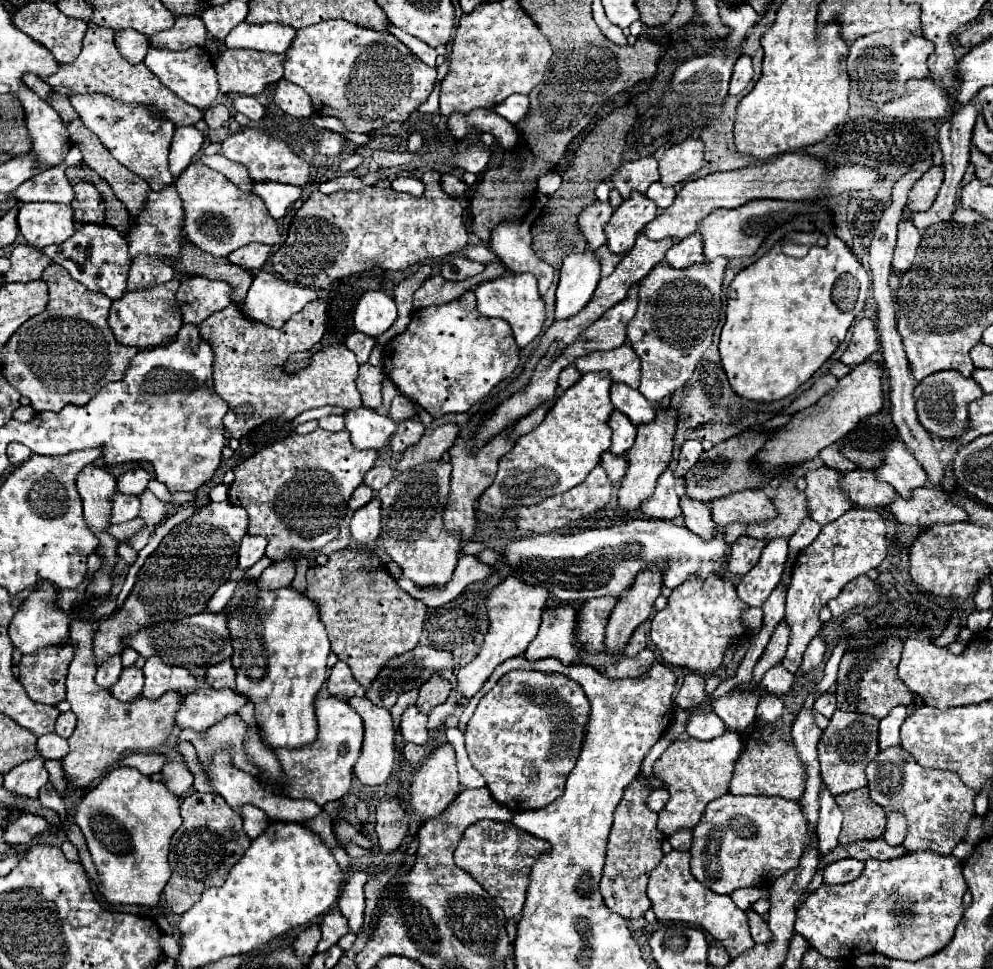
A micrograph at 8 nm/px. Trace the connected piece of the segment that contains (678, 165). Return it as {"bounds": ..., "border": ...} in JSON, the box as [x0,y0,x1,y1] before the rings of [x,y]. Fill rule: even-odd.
{"bounds":[658,138,704,186],"border":[[[686,138],[682,144],[666,148],[664,158],[658,162],[660,184],[674,186],[686,182],[702,166],[704,144],[698,138]]]}

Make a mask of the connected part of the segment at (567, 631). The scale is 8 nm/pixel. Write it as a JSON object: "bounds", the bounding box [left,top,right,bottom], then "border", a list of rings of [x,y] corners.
{"bounds":[526,604,580,666],"border":[[[562,604],[558,608],[546,608],[542,614],[542,624],[536,638],[528,644],[526,658],[558,658],[564,666],[574,664],[580,654],[580,644],[576,644],[578,612]]]}

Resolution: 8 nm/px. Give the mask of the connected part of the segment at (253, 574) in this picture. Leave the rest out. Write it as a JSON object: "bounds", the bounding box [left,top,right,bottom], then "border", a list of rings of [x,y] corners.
{"bounds":[244,556,272,582],"border":[[[264,556],[264,558],[262,558],[258,564],[254,564],[252,568],[248,568],[248,570],[246,570],[244,578],[246,578],[246,580],[250,580],[250,582],[258,580],[258,578],[260,578],[260,574],[262,574],[262,572],[264,572],[264,570],[266,570],[270,564],[272,564],[272,562],[270,562],[270,558],[266,558],[266,556]]]}

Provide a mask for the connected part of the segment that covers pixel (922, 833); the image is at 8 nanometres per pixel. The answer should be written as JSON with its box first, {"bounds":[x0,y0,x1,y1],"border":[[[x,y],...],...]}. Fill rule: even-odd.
{"bounds":[866,746,976,856],"border":[[[902,746],[880,750],[866,766],[870,798],[888,812],[902,812],[908,822],[908,834],[902,846],[910,850],[934,850],[948,856],[958,842],[966,838],[968,824],[976,816],[976,790],[968,790],[958,774],[950,770],[920,766]]]}

